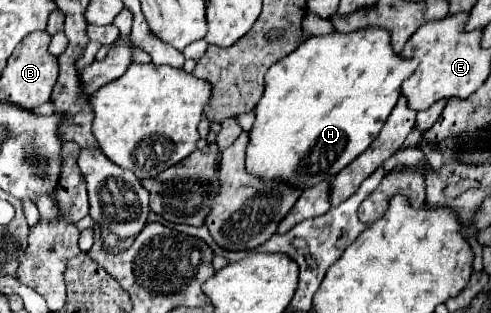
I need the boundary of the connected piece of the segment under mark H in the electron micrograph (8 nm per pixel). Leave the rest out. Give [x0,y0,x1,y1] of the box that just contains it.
[247,27,417,189]

